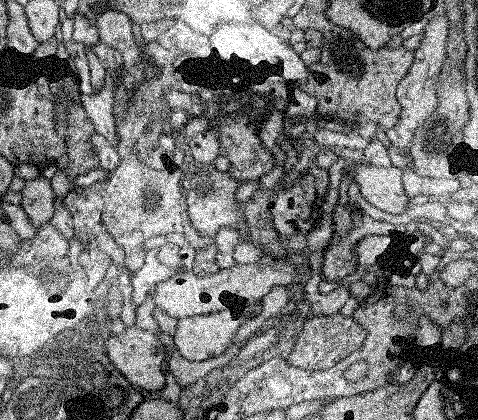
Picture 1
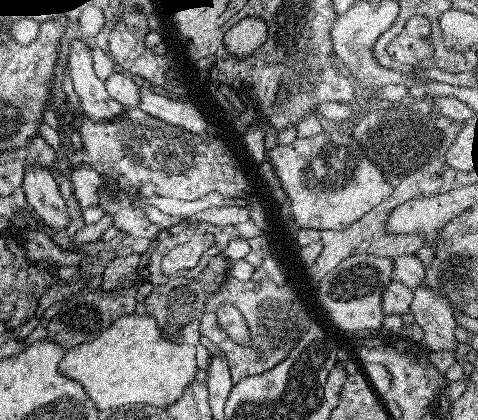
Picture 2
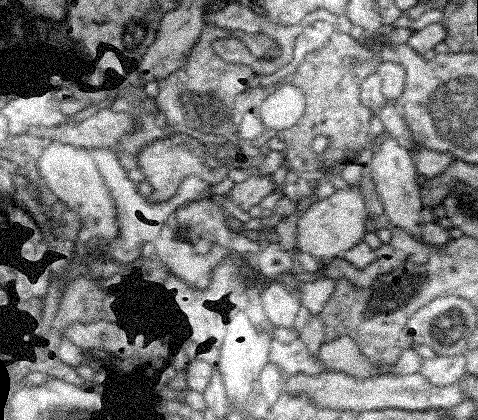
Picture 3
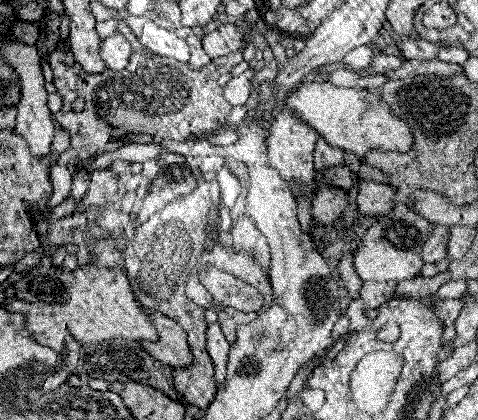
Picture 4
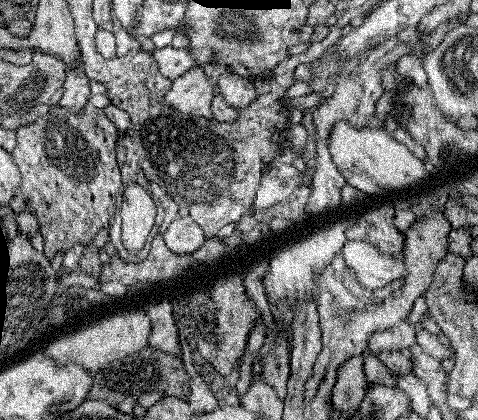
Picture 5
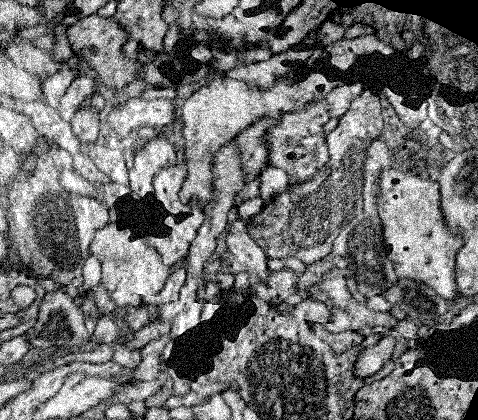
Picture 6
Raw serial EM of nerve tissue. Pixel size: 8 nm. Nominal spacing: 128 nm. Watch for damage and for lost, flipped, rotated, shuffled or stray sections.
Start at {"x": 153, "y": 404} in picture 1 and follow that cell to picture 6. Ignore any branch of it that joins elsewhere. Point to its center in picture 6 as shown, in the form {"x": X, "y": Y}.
{"x": 220, "y": 108}

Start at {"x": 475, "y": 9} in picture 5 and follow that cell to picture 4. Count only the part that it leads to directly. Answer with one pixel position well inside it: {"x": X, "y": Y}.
{"x": 399, "y": 13}

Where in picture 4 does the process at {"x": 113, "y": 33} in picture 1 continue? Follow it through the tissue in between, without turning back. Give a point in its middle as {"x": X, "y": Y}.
{"x": 163, "y": 42}

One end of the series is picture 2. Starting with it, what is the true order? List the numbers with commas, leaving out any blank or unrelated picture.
2, 4, 6, 5, 3, 1

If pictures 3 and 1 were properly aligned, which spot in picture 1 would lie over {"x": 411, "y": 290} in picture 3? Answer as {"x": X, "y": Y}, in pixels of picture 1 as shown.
{"x": 346, "y": 49}

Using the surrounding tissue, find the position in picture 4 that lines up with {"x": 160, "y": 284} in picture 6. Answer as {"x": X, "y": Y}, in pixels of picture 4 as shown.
{"x": 280, "y": 108}

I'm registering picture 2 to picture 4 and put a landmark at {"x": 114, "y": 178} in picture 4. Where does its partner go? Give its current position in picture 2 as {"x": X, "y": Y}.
{"x": 123, "y": 243}

